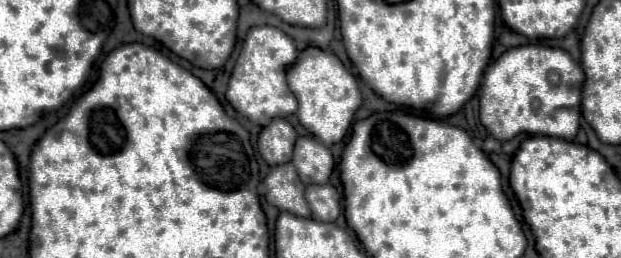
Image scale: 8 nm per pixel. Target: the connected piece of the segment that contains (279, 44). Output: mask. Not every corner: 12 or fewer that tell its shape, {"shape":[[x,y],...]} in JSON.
{"shape":[[274,26],[248,30],[226,100],[266,126],[296,112],[296,60]]}

